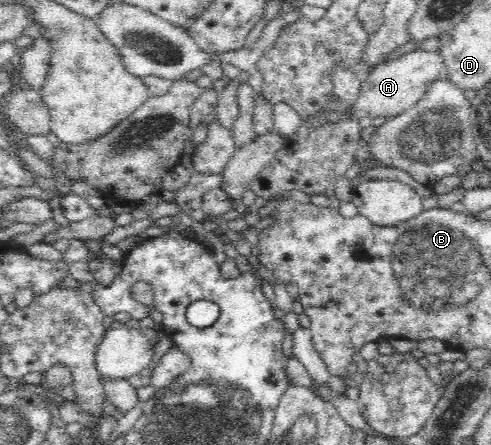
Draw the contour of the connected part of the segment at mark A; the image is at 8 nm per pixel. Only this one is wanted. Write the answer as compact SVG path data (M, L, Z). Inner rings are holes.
M412 51L388 59L361 78L361 89L355 104L355 117L372 114L377 117L396 117L419 102L435 81L449 80L448 68L440 51Z

